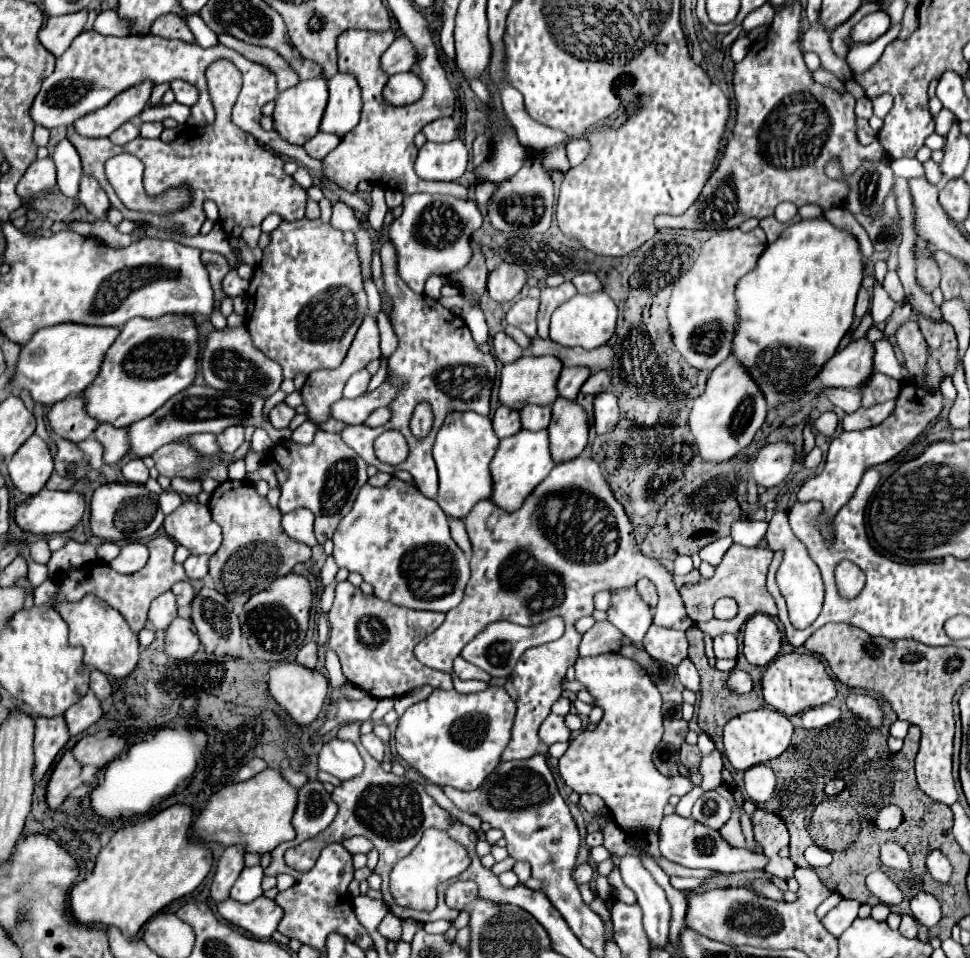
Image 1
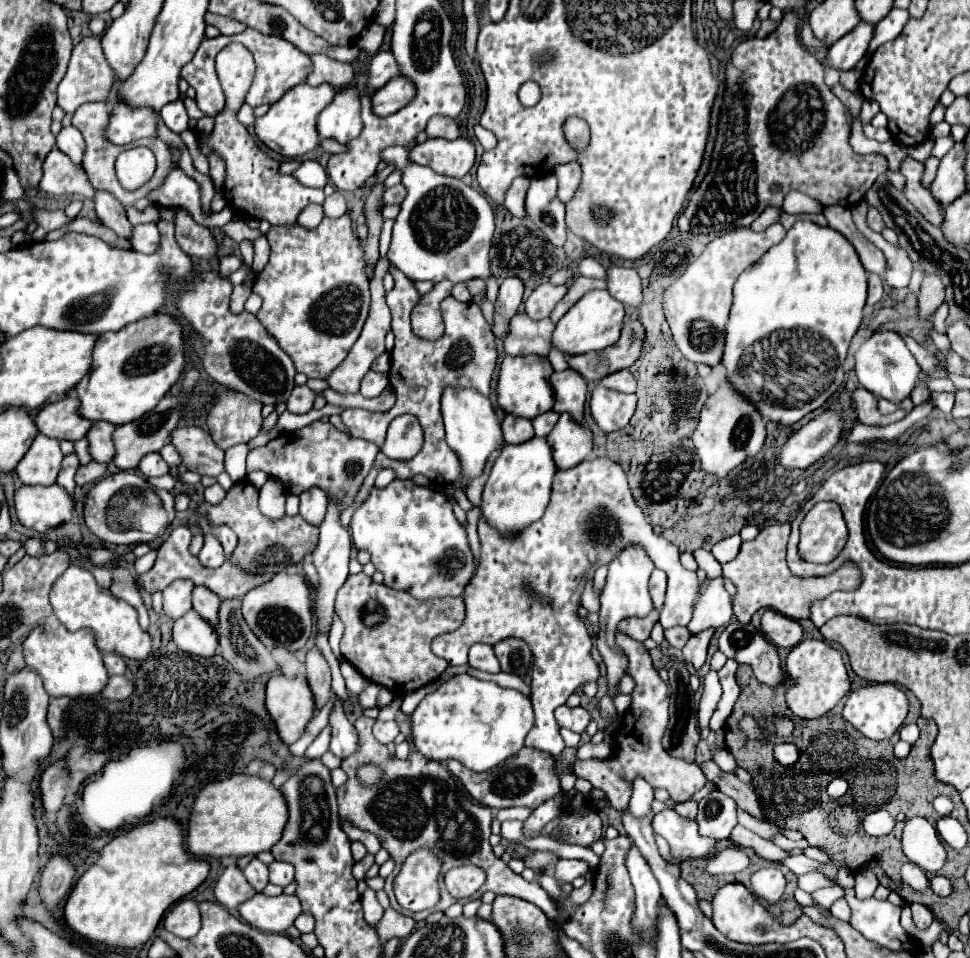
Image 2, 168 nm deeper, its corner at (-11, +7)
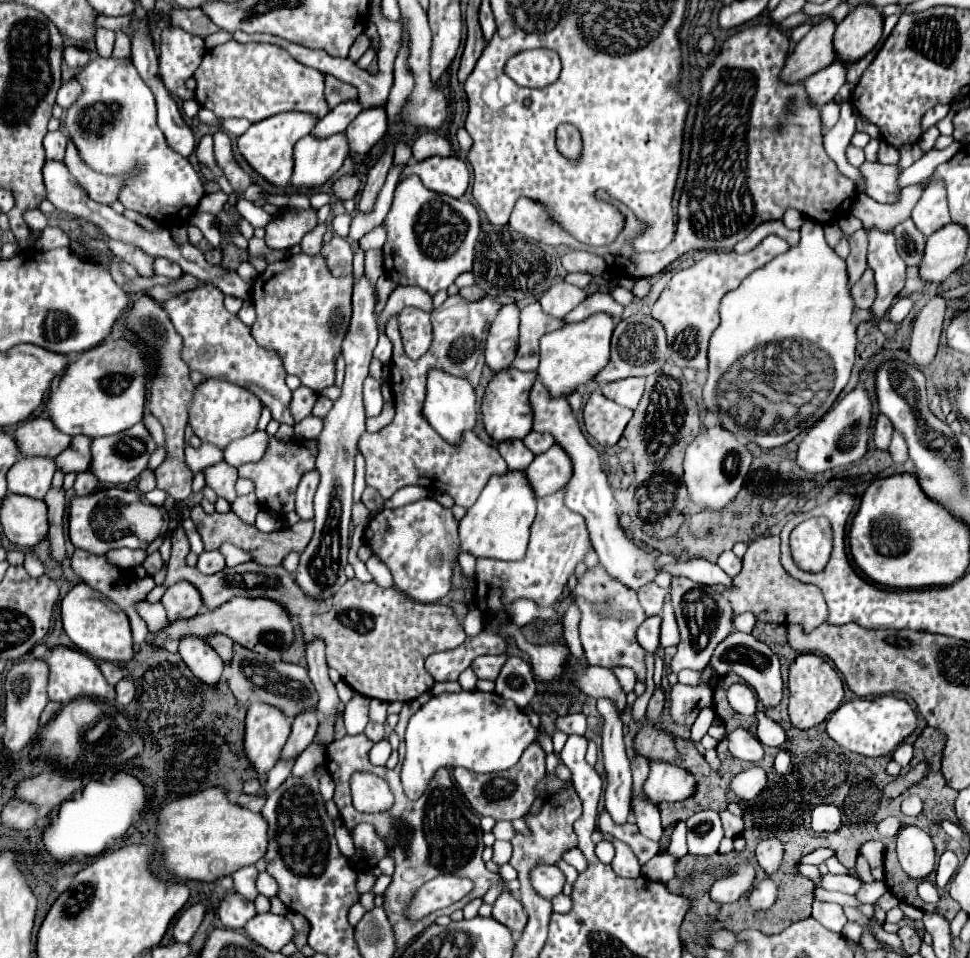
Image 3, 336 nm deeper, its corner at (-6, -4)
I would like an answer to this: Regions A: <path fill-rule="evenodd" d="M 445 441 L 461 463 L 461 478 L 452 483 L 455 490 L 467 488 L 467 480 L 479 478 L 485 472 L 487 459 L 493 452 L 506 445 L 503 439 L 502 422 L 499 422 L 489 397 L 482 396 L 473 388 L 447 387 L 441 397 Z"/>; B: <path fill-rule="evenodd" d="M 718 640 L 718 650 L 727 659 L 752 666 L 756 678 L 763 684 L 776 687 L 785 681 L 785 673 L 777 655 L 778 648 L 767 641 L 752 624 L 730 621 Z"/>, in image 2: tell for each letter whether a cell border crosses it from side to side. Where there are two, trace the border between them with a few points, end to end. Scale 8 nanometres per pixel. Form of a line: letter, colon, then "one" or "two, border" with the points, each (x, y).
A: one
B: one

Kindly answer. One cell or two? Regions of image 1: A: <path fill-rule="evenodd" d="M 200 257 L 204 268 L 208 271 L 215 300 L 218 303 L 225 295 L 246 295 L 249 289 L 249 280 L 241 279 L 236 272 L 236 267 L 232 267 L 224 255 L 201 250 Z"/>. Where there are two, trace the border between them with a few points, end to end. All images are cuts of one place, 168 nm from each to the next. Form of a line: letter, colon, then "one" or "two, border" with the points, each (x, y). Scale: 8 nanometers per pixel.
A: two, border (232, 267), (221, 279), (220, 287), (225, 294)

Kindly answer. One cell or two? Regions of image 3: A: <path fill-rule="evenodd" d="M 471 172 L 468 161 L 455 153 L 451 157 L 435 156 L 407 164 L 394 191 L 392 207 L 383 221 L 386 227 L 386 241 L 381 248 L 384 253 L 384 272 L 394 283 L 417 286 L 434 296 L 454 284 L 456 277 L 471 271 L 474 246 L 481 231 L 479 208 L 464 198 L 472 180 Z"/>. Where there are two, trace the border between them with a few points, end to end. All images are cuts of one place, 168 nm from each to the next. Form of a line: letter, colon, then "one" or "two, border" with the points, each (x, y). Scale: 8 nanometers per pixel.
A: two, border (404, 174), (415, 173), (427, 188), (438, 193), (455, 198), (463, 197)

